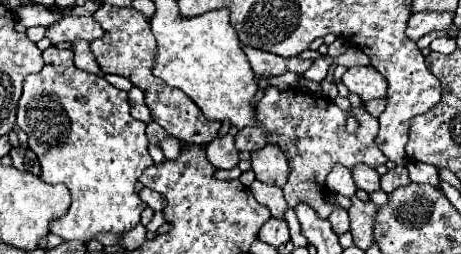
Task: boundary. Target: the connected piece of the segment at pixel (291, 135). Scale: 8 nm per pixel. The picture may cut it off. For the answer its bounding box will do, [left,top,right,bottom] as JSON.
[235,88,387,218]

